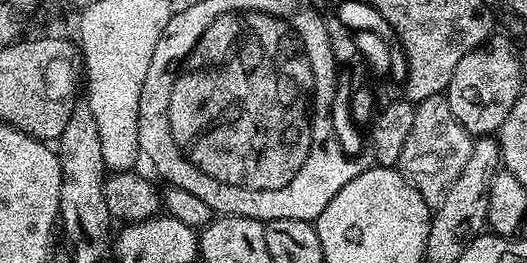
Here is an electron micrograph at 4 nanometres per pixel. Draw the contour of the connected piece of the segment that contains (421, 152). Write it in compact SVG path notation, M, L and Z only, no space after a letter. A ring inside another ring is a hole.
M447 95L421 100L415 105L415 110L414 126L410 126L410 134L406 134L398 171L410 181L414 190L418 190L418 194L422 194L429 206L436 206L447 194L449 186L462 174L471 156L474 137L460 125L458 118L454 118Z

